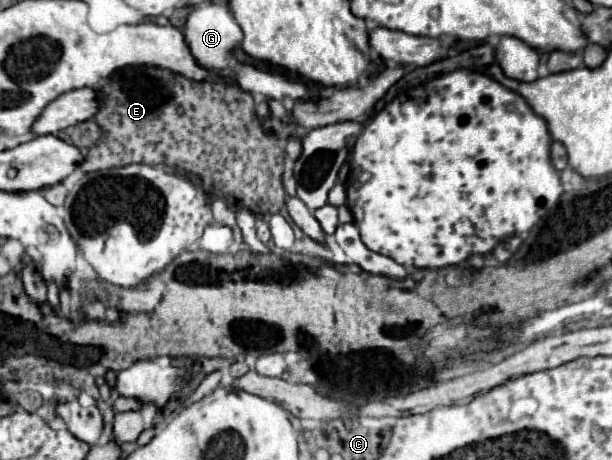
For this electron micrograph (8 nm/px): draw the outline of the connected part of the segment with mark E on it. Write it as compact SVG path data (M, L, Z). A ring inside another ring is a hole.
M157 66L143 68L123 68L115 72L101 88L101 110L95 116L95 122L105 130L105 136L89 148L91 152L85 156L81 168L85 172L105 170L113 166L127 164L147 164L157 166L165 164L169 168L187 170L203 180L205 188L213 186L213 196L225 200L227 208L239 212L241 208L249 208L255 214L277 214L285 204L285 190L281 184L283 174L283 158L285 152L279 146L279 140L273 134L263 130L263 120L269 116L267 102L255 106L255 100L245 90L239 90L235 82L219 82L219 80L203 80L195 82L181 74L175 74ZM231 158L239 158L239 164L231 166Z

